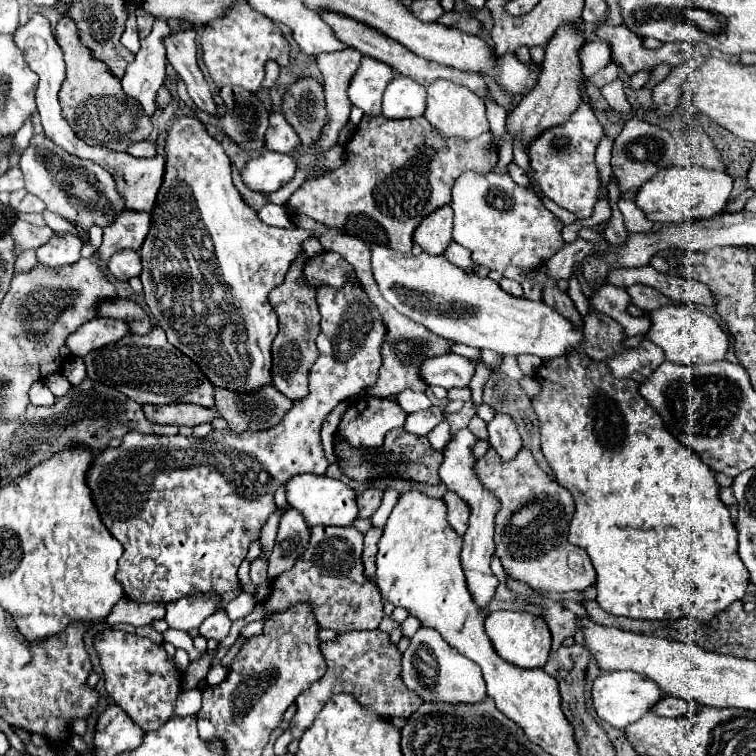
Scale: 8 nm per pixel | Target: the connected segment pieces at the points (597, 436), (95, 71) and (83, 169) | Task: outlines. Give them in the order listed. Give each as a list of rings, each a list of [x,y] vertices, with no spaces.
[[[569,354],[543,362],[535,372],[535,380],[541,384],[541,394],[533,398],[533,408],[541,422],[541,448],[549,466],[555,472],[555,480],[563,484],[575,500],[575,516],[569,526],[569,540],[571,544],[585,548],[585,552],[591,558],[591,564],[597,572],[595,586],[597,586],[597,602],[601,604],[601,608],[615,616],[643,618],[643,620],[679,620],[685,616],[711,620],[711,616],[717,616],[719,612],[723,612],[723,608],[729,608],[731,602],[743,600],[749,586],[749,572],[737,554],[737,530],[735,524],[731,522],[729,508],[719,500],[719,486],[713,478],[713,472],[707,464],[703,464],[697,452],[691,452],[691,448],[679,444],[679,440],[675,440],[665,430],[661,416],[639,396],[637,392],[639,384],[633,380],[613,378],[605,362],[597,362],[583,354]]]
[[[63,16],[55,26],[57,42],[63,50],[67,64],[67,78],[59,90],[59,102],[63,108],[63,118],[71,124],[73,132],[91,146],[111,148],[113,152],[127,152],[127,148],[139,140],[147,140],[153,122],[151,116],[135,104],[135,100],[123,96],[123,86],[117,76],[111,76],[109,68],[91,56],[91,50],[79,40],[79,30],[69,16]]]
[[[43,134],[31,138],[29,148],[21,156],[19,168],[25,176],[25,188],[29,194],[41,198],[47,210],[63,216],[71,224],[79,224],[85,232],[91,226],[107,228],[111,220],[125,210],[119,192],[115,192],[113,176],[103,166],[63,152],[63,148],[59,148],[53,140],[47,140]]]

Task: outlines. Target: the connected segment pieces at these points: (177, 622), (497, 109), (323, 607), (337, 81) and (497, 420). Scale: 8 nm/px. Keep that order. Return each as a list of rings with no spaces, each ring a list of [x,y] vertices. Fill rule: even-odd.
[[[199,592],[195,596],[187,596],[177,602],[171,602],[167,604],[165,622],[169,624],[169,628],[177,628],[177,630],[199,628],[207,616],[219,610],[219,600],[221,596],[217,592],[207,592],[207,594]]]
[[[491,96],[491,102],[487,104],[487,118],[489,118],[489,124],[491,124],[491,134],[493,136],[501,136],[505,138],[505,118],[507,118],[507,112],[493,100]]]
[[[315,526],[311,528],[311,542],[305,554],[295,562],[289,572],[273,580],[273,590],[265,602],[267,614],[283,612],[283,608],[297,602],[311,602],[321,628],[335,632],[373,630],[383,618],[383,596],[373,580],[363,576],[363,534],[353,526]]]
[[[345,48],[345,50],[339,50],[339,52],[329,52],[329,54],[319,54],[317,56],[317,66],[323,74],[323,82],[325,82],[325,110],[327,110],[327,120],[323,124],[323,136],[319,136],[319,140],[315,140],[315,144],[311,144],[311,148],[305,148],[305,146],[299,146],[295,152],[295,158],[297,158],[297,168],[299,170],[305,170],[309,172],[307,180],[313,180],[313,178],[321,178],[323,172],[321,168],[317,166],[319,158],[325,154],[325,150],[329,150],[331,146],[337,144],[339,140],[339,132],[343,130],[343,126],[347,124],[349,120],[349,112],[351,112],[351,100],[347,96],[347,84],[351,80],[351,76],[355,74],[355,70],[359,68],[359,60],[361,60],[361,52],[355,50],[355,48]]]
[[[497,412],[493,420],[487,424],[487,430],[489,430],[489,444],[497,450],[497,454],[503,460],[515,458],[523,442],[517,432],[517,424],[511,420],[511,416],[503,416],[501,412]]]

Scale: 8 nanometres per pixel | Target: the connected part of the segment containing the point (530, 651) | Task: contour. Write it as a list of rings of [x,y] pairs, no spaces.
[[[501,610],[493,612],[485,618],[485,632],[495,648],[495,652],[507,660],[509,664],[517,668],[543,668],[547,662],[547,656],[551,652],[551,634],[547,624],[529,612],[513,612],[513,610]]]

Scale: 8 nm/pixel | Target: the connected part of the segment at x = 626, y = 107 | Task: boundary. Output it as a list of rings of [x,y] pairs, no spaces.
[[[619,78],[613,80],[613,82],[609,82],[609,84],[605,84],[601,88],[601,94],[609,102],[611,108],[615,108],[619,112],[629,112],[631,110],[631,104],[627,102],[627,98],[623,94],[623,82]]]

